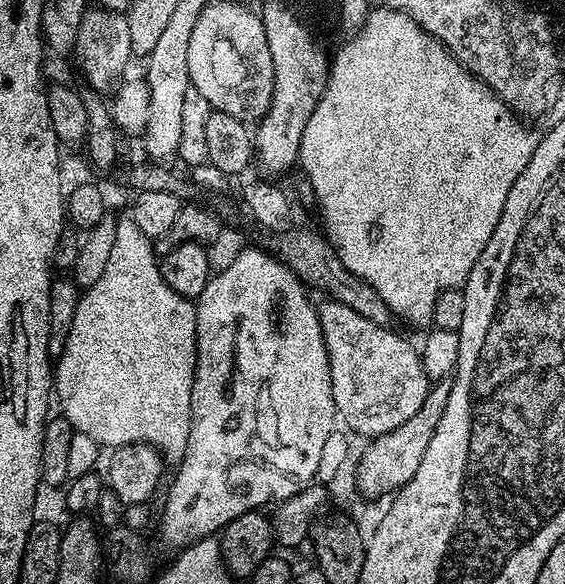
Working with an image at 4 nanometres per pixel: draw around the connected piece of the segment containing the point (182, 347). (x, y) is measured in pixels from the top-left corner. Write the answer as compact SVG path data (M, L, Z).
M121 215L116 221L114 234L114 250L110 250L110 258L106 262L106 270L89 288L83 289L78 306L74 310L74 322L70 322L70 330L66 344L59 360L54 364L54 396L60 399L59 411L68 419L73 430L94 438L105 449L121 448L127 444L149 444L161 457L172 466L179 465L186 454L186 442L190 438L190 422L192 421L192 387L194 386L194 370L196 369L196 306L191 299L175 293L163 280L158 263L158 253L152 249L153 241L138 226L134 226L131 215Z

